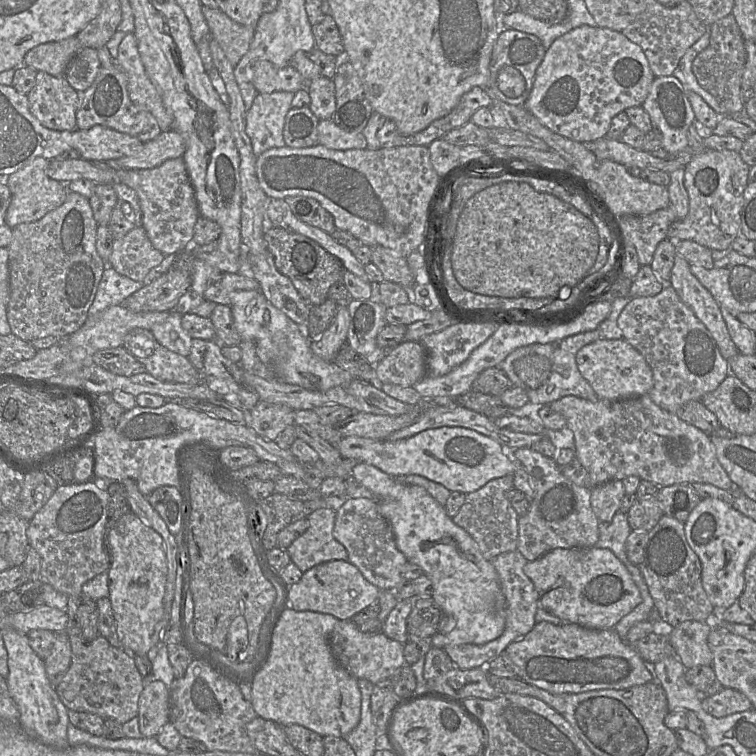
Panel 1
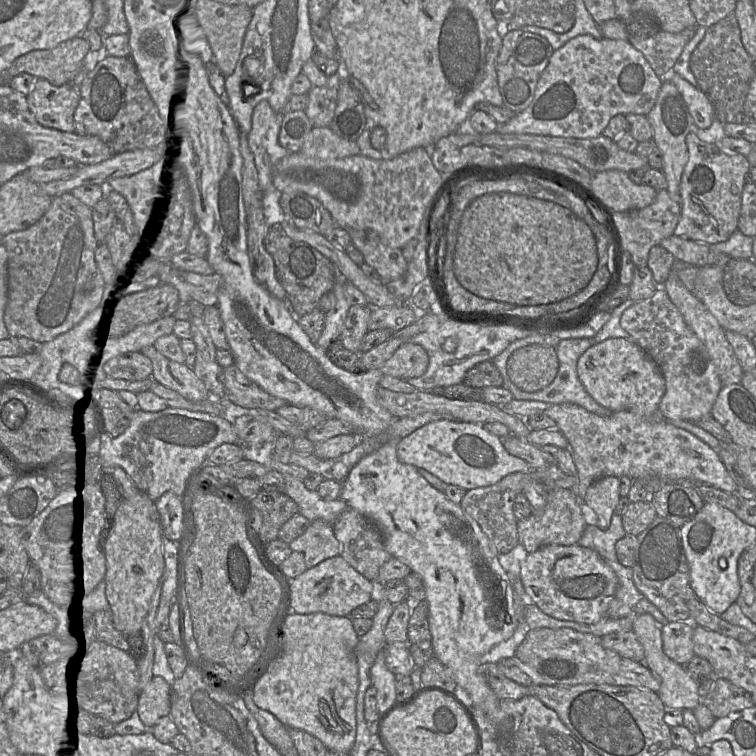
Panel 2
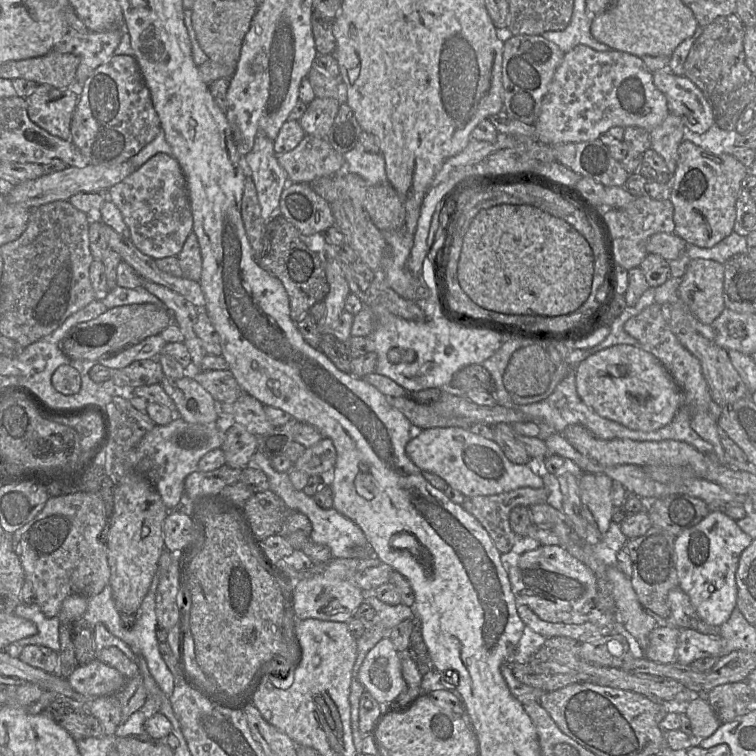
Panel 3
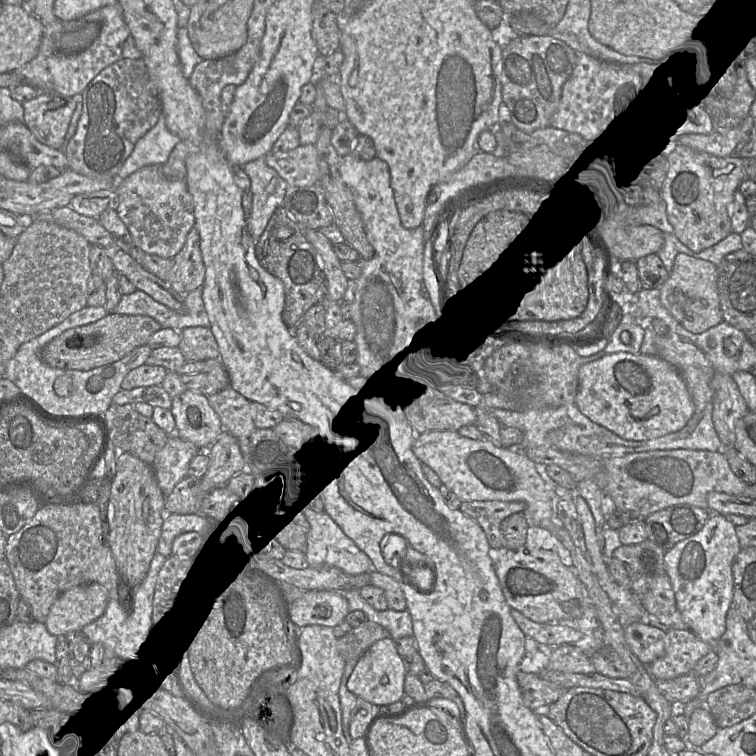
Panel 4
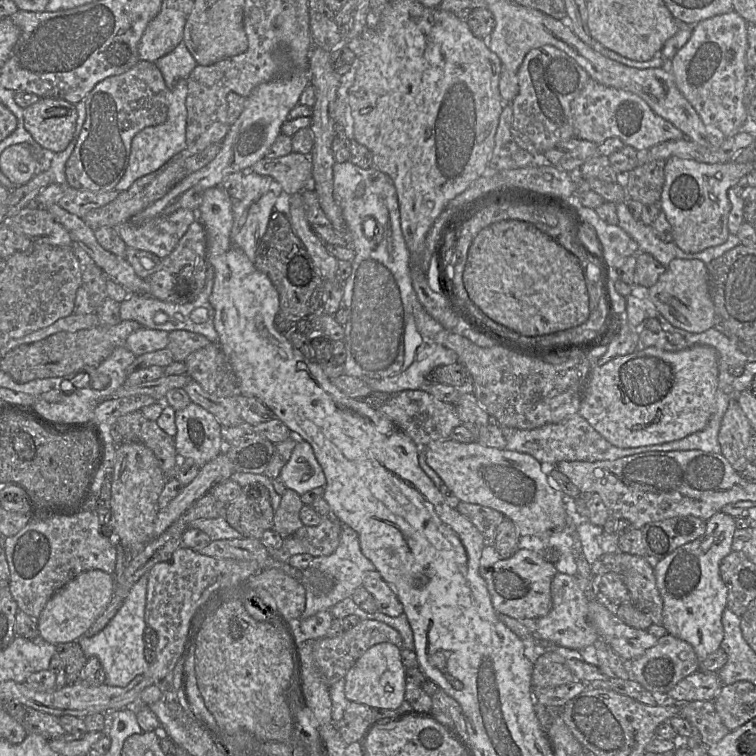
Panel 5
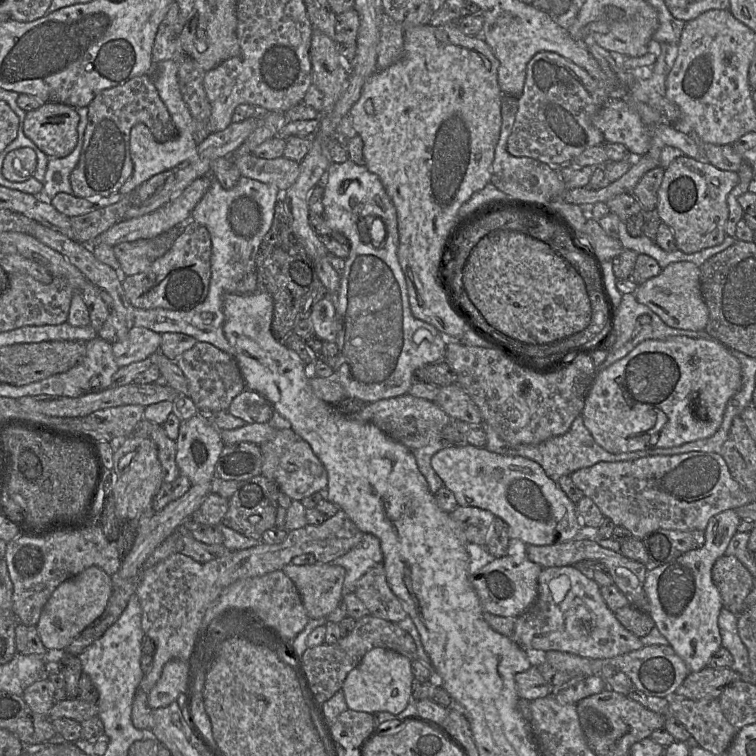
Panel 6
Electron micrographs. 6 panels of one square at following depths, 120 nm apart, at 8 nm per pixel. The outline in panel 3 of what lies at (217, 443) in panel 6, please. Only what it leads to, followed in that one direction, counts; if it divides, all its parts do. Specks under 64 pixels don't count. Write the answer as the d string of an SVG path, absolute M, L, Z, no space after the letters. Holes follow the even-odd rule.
M191 375L176 380L164 376L160 385L174 401L176 416L188 423L218 423L218 403Z

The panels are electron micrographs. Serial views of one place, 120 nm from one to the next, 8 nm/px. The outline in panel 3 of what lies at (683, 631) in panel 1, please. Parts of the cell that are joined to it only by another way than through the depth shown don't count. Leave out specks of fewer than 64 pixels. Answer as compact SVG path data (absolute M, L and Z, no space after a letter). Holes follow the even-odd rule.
M657 626L649 635L644 656L661 664L675 663L679 631L677 627Z

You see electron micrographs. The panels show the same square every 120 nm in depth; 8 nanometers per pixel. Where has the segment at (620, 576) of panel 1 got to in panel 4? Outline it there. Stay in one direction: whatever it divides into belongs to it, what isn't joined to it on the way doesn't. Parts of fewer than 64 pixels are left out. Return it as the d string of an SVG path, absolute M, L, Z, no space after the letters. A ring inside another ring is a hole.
M522 546L517 551L508 552L500 560L495 561L494 569L505 600L511 609L518 610L524 616L537 623L559 623L579 630L583 636L579 641L573 643L573 645L589 657L592 653L609 649L604 645L603 629L586 587L578 578L575 568L573 566L565 566L555 552Z

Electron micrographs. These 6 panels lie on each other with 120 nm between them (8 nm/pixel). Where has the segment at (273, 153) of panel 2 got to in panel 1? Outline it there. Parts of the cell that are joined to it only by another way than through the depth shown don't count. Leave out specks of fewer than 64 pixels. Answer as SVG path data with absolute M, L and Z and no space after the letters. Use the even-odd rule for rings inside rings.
M293 92L258 93L245 112L245 132L255 157L271 148L286 146L283 139L285 117L291 108Z

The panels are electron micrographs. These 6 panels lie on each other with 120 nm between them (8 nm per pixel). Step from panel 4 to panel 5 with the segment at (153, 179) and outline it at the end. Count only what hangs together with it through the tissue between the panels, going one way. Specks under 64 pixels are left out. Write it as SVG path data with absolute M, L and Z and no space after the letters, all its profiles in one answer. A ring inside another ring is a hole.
M179 209L170 215L153 218L142 225L124 222L117 230L127 247L147 251L163 259L173 251L195 220L195 211Z

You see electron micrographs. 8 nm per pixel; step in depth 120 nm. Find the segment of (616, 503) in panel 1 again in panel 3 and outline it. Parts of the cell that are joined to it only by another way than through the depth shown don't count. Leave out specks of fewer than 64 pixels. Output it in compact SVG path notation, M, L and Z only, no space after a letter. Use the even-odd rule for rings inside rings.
M582 473L578 475L579 494L596 522L598 531L604 535L612 522L614 506L611 500L613 480L605 474Z

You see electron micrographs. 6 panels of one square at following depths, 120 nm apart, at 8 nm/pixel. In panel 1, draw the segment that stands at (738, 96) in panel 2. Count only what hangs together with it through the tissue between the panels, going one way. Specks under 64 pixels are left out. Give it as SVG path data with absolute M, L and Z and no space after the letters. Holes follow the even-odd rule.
M732 14L712 23L709 30L709 45L695 57L692 64L693 73L700 86L716 98L726 115L740 115L740 112L745 110L741 90L746 63L744 39Z

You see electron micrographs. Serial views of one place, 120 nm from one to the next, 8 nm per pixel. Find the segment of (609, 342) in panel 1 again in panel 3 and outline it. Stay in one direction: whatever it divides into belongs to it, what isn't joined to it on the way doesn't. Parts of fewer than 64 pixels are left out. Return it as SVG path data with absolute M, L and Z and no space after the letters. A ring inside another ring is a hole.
M619 344L590 355L576 367L581 400L600 416L629 429L651 432L668 425L683 405L682 392L670 372L641 347Z

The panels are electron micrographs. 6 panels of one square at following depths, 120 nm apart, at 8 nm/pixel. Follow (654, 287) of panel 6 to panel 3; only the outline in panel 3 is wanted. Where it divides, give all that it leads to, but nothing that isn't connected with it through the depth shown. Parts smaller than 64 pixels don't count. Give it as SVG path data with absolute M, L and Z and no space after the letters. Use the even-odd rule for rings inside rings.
M714 260L690 261L679 286L679 297L701 323L711 324L725 309L724 266Z

